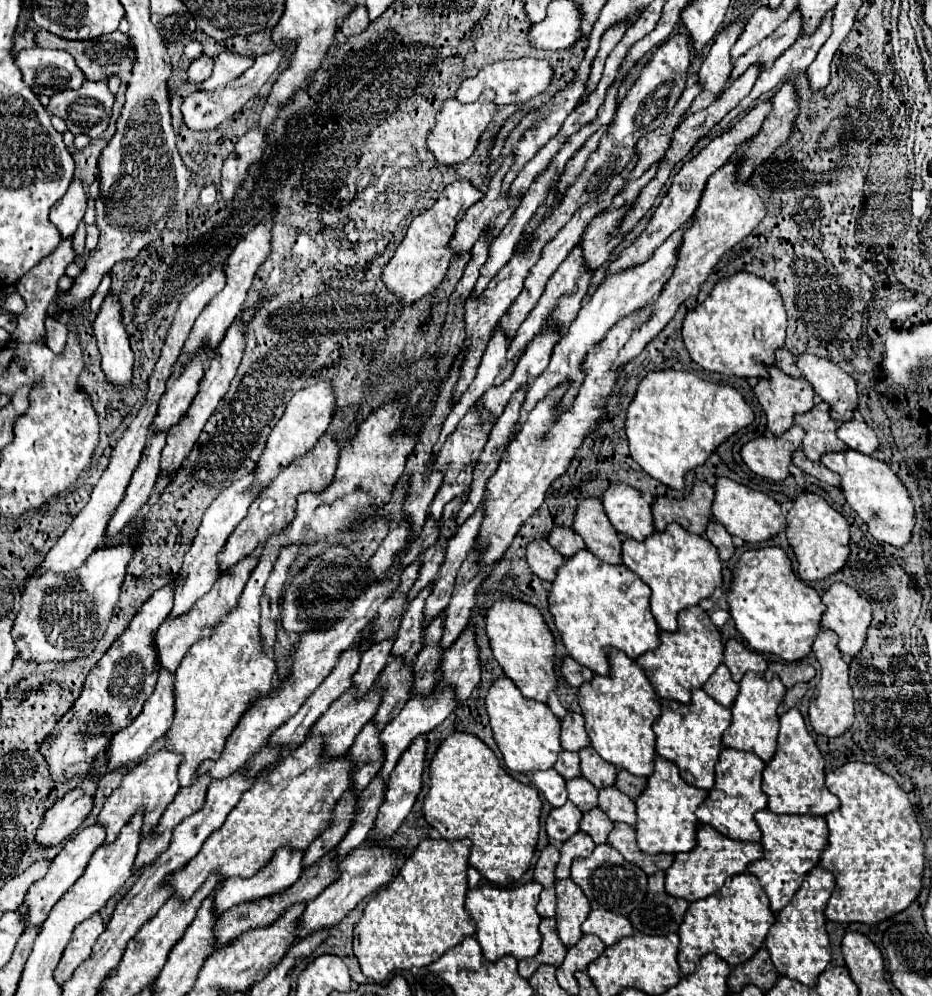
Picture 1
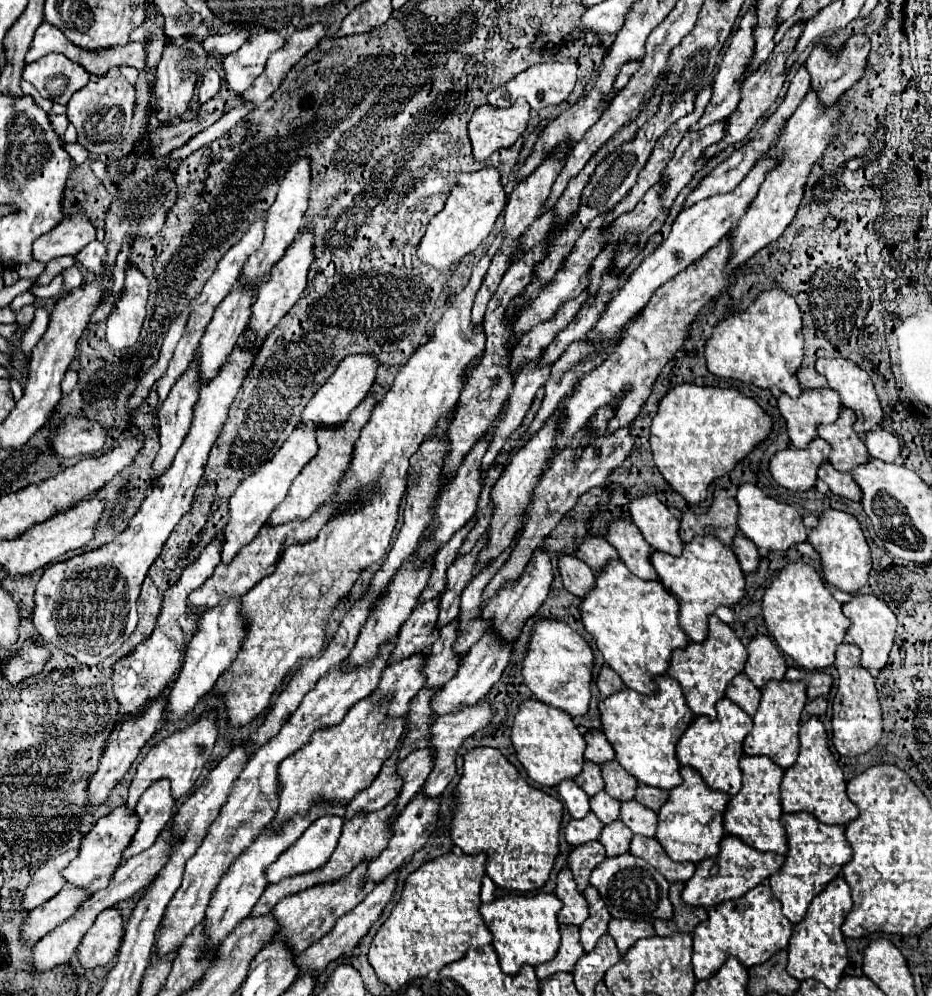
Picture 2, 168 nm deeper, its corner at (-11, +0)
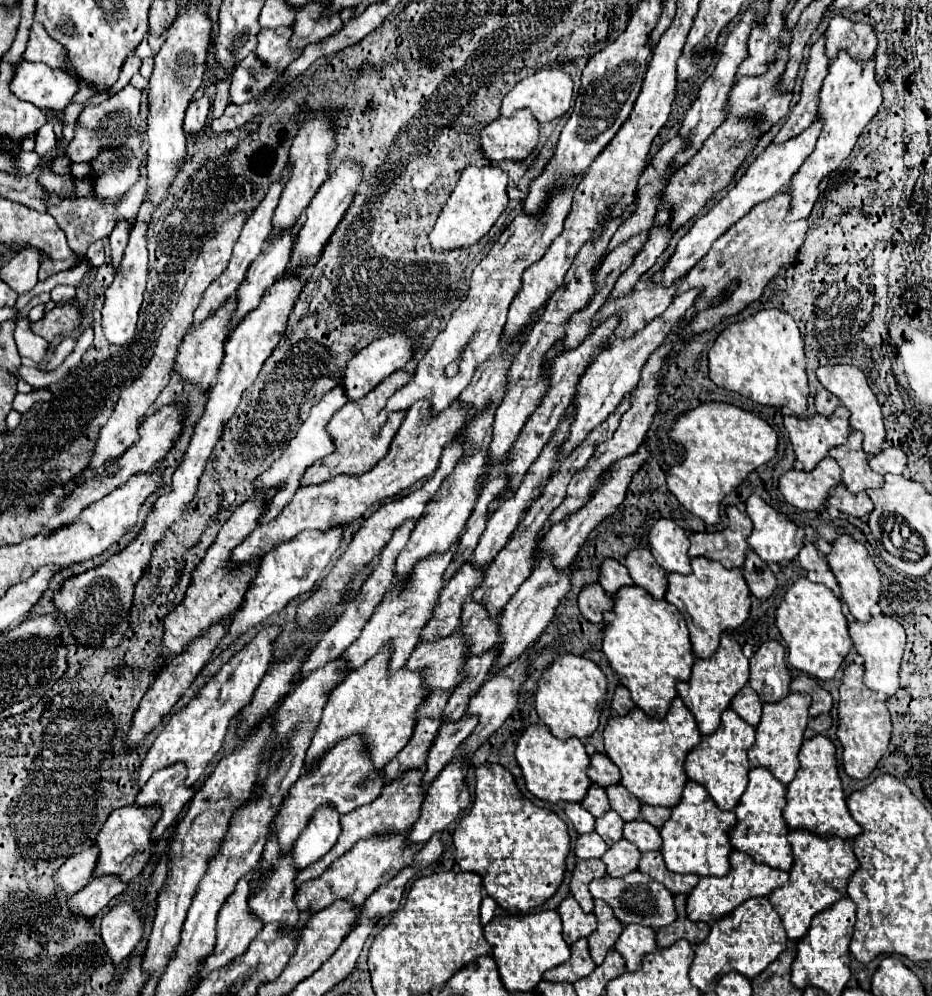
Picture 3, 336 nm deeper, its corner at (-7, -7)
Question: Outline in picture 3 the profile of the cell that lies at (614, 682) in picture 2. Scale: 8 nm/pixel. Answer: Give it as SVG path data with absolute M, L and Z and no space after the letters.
M619 685L617 689L615 689L615 697L613 697L613 701L611 701L611 707L619 713L619 715L625 715L625 713L629 713L635 705L633 705L633 699L631 699L631 693L629 693L629 689L625 689L623 685Z

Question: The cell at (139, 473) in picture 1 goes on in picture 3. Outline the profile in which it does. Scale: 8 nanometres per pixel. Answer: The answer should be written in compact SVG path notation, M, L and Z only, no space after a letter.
M237 295L229 297L229 301L225 301L225 305L221 305L221 309L217 309L217 313L211 313L201 325L193 325L187 329L185 339L179 347L179 355L177 355L177 365L175 365L175 373L181 375L181 379L199 385L201 389L209 389L217 377L217 369L225 357L225 341L229 339L229 321L233 319L237 307Z

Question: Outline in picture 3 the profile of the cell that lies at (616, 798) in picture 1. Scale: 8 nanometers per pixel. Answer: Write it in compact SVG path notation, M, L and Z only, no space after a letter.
M631 821L631 823L625 823L623 835L641 853L659 851L661 849L661 835L659 835L659 831L653 825L649 825L647 821Z

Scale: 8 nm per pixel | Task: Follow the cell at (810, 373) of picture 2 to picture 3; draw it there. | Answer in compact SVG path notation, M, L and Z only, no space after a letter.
M821 387L821 389L817 391L815 407L817 407L817 413L819 413L819 415L823 415L823 417L831 417L833 411L835 411L839 405L841 405L841 401L839 401L833 393L829 393L827 389Z

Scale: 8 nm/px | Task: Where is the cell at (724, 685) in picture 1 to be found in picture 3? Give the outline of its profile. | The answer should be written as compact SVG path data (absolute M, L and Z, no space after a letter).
M745 685L745 687L735 695L735 699L731 701L731 709L733 709L741 719L745 719L749 725L757 727L757 725L759 725L759 719L761 719L763 701L759 699L759 695L757 695L749 685Z

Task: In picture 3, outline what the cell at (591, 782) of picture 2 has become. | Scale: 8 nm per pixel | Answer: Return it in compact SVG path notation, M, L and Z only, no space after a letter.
M591 785L587 791L587 797L581 801L581 805L593 815L593 817L601 817L603 813L609 811L609 801L607 801L607 793L605 789L601 789L599 785Z

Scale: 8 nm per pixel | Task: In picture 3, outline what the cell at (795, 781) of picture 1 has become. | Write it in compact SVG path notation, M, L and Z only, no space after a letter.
M815 735L807 739L799 751L801 767L797 777L787 785L787 805L783 809L783 817L791 829L807 829L821 833L821 837L841 837L841 839L855 839L861 833L859 823L851 817L843 785L839 779L837 767L837 749L825 735Z

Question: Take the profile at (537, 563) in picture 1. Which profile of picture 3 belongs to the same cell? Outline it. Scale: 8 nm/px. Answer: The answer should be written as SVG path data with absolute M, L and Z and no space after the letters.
M599 583L589 585L579 595L579 609L591 623L603 625L603 613L613 609L613 597L609 597Z

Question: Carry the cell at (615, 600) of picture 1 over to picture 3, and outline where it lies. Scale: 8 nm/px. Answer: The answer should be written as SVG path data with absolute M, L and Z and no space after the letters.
M637 585L619 589L613 601L613 611L605 613L603 653L621 683L629 687L639 709L661 721L669 711L671 701L677 697L677 681L689 681L695 661L687 623L675 605L665 599L653 599L643 587Z

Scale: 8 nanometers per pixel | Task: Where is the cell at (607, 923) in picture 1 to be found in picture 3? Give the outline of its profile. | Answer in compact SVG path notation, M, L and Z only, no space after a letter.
M627 925L615 949L625 957L627 971L637 971L641 967L641 957L657 949L655 931L643 925Z

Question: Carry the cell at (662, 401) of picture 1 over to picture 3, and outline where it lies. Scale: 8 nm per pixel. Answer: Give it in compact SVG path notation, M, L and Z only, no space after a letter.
M703 403L681 415L669 437L681 445L681 461L667 473L669 491L679 503L707 525L721 521L721 501L737 489L751 471L771 461L777 453L777 433L757 415L729 403Z

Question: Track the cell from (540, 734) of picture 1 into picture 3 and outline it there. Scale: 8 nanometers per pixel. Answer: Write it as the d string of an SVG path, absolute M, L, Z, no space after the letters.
M531 725L517 741L515 757L519 767L523 769L525 785L527 789L541 801L557 803L557 801L577 801L581 803L585 799L585 793L591 785L587 777L589 769L589 755L585 751L585 745L581 739L571 737L567 741L559 741L551 735L547 725Z

